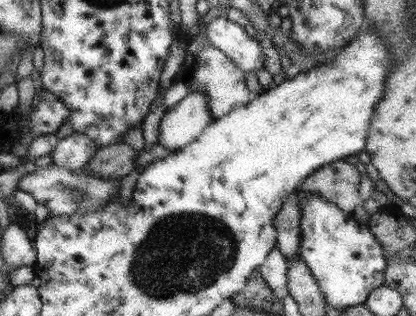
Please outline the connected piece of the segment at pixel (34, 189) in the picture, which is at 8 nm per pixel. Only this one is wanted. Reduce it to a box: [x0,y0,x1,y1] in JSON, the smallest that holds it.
[17,164,121,216]

